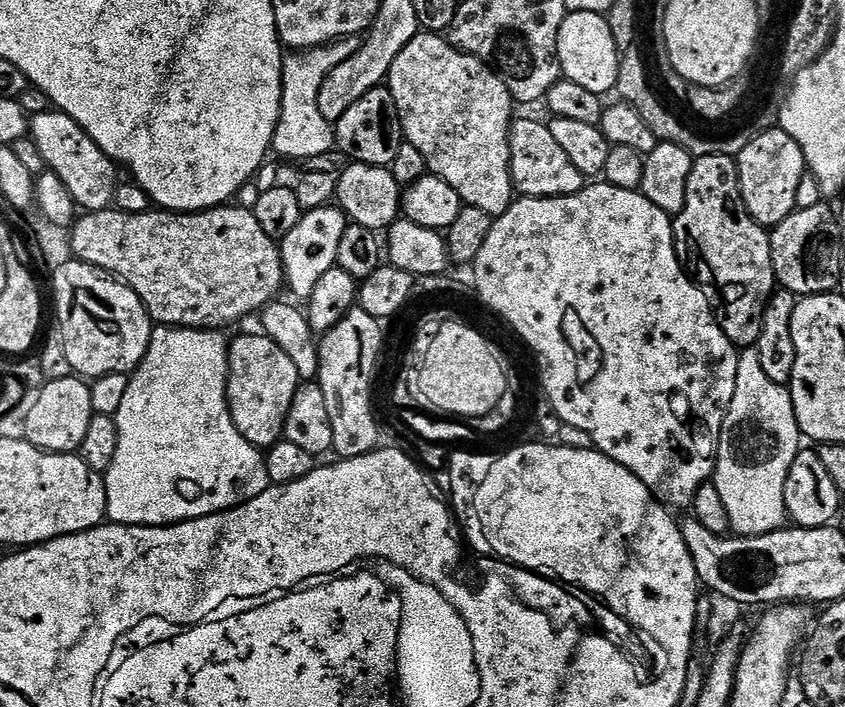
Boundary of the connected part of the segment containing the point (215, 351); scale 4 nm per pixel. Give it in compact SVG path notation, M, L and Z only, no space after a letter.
M160 326L153 331L152 341L148 347L147 354L144 356L144 361L136 367L135 372L131 373L126 388L126 398L122 398L122 406L118 408L114 417L116 425L118 426L118 454L114 454L114 462L110 462L108 471L103 473L104 485L106 486L106 502L108 503L107 519L111 521L111 523L129 524L130 526L150 526L151 528L167 528L169 524L181 524L187 520L197 520L203 516L209 516L215 512L225 512L227 508L236 508L240 504L245 504L254 498L258 498L270 487L266 462L264 461L265 453L261 451L261 449L254 447L246 438L242 438L238 426L234 426L232 411L228 409L228 349L230 347L230 340L229 337L226 338L224 335L225 333L223 331L205 330L203 328L170 328L167 326Z

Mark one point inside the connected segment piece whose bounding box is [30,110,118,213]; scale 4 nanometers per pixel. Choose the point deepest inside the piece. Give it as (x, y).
(90, 175)

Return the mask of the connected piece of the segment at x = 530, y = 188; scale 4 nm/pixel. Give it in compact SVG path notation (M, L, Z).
M517 119L510 134L510 170L512 187L521 197L558 198L578 194L586 186L586 178L558 147L548 124L540 120Z

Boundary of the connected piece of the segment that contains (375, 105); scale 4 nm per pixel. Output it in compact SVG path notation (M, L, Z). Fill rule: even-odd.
M386 86L370 90L351 106L346 114L334 124L335 147L338 146L349 157L349 161L387 168L394 162L398 150L406 143L404 127L394 102L394 94Z

